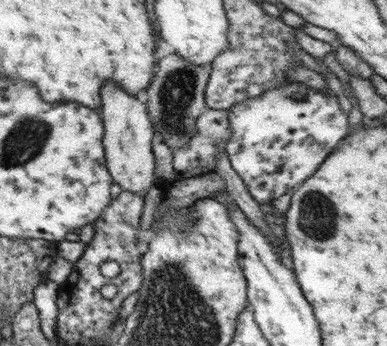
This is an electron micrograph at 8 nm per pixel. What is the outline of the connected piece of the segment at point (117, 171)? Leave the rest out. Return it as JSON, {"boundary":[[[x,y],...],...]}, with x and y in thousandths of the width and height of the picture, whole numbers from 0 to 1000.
{"boundary":[[[297,240],[266,246],[264,318],[258,341],[269,355],[264,416],[274,454],[274,480],[295,529],[318,549],[362,558],[377,566],[382,546],[401,535],[401,451],[395,451],[398,370],[377,298],[354,289],[349,277],[328,272]]]}

